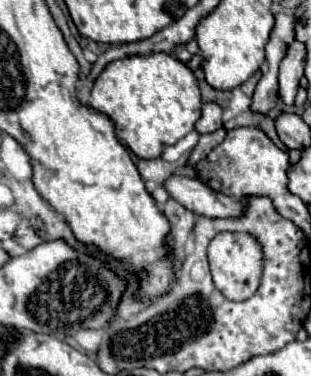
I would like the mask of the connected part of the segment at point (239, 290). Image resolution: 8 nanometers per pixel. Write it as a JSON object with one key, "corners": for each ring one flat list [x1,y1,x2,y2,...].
{"corners":[[218,233,208,247,208,261,216,289,230,301,244,301,250,299,262,279,264,255,260,241,250,233]]}

